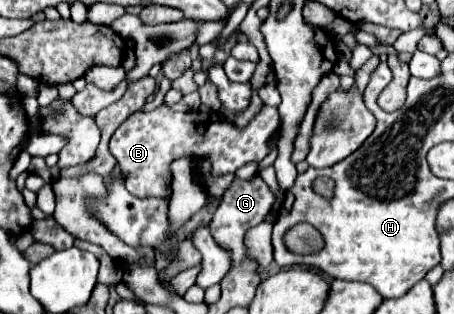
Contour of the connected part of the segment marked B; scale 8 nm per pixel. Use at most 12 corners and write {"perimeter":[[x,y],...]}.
{"perimeter":[[134,112],[110,138],[132,196],[168,192],[170,162],[235,173],[264,160],[278,112],[246,130],[218,114]]}

